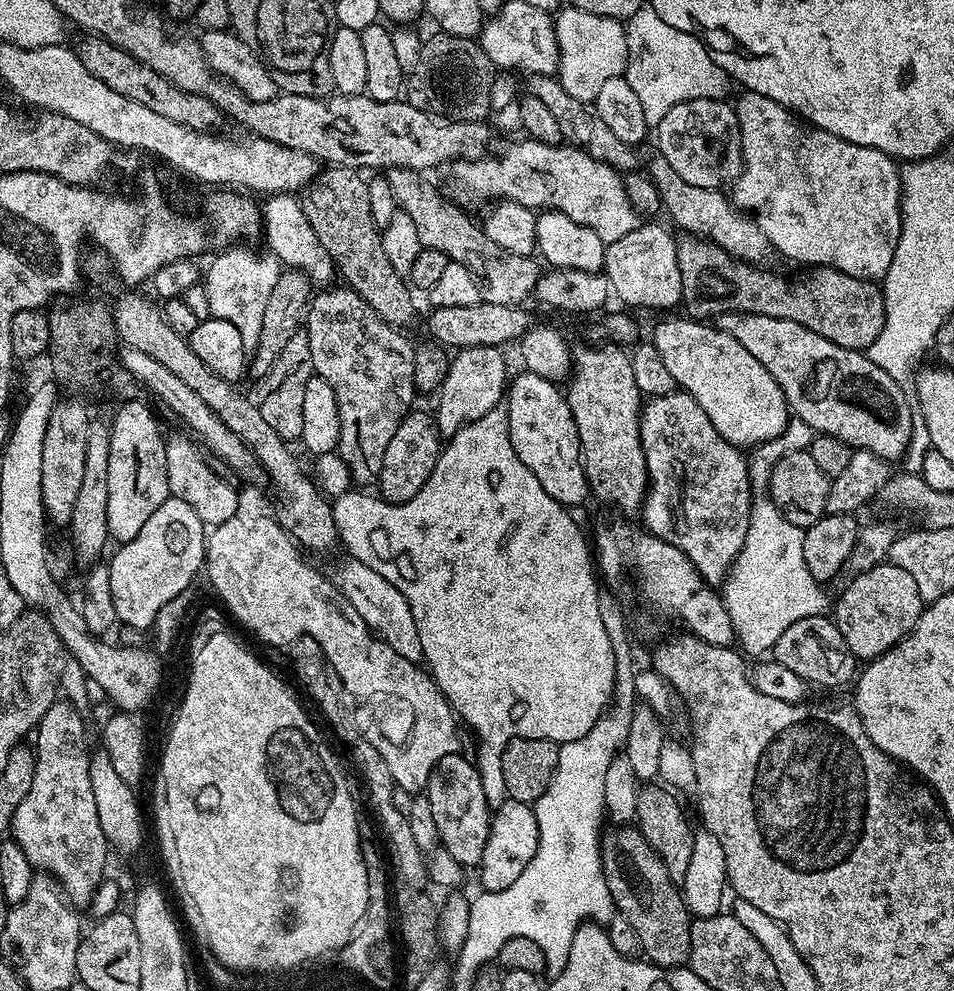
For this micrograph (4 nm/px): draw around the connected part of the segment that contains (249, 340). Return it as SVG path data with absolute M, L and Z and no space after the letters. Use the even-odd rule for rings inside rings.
M231 248L224 250L229 252L213 258L202 283L209 299L210 317L230 322L238 334L242 334L245 349L251 350L256 347L258 334L262 334L262 313L282 268L271 255L255 256L248 248Z

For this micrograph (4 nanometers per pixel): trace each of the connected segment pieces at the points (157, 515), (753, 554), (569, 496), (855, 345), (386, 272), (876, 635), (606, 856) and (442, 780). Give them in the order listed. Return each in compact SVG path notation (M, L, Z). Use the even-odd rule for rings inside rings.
M169 495L168 499L150 514L146 526L134 534L134 538L123 541L120 548L113 554L112 560L107 561L110 574L110 594L114 596L114 610L116 619L126 627L136 627L148 630L153 627L158 612L176 595L185 593L196 575L201 575L206 564L206 525L200 521L194 509L182 502L177 496Z
M791 417L786 426L786 430L778 438L767 440L757 445L747 457L748 476L751 478L753 495L757 497L752 504L751 516L748 519L747 538L744 540L743 548L736 556L735 562L730 567L727 576L722 584L722 599L724 608L730 614L731 626L735 641L741 651L748 655L763 657L767 655L777 644L778 638L783 631L794 623L804 618L825 615L830 608L830 598L828 600L824 591L820 590L821 585L810 574L809 567L806 566L803 547L805 545L804 529L794 526L781 514L779 508L773 501L764 496L768 492L768 479L773 474L773 467L786 454L805 451L816 433L808 423L802 422L797 417Z
M524 370L521 376L511 381L506 389L506 399L509 404L509 436L512 439L512 448L522 458L522 462L542 482L546 494L550 494L559 504L573 506L589 499L590 489L588 479L584 473L584 462L580 459L580 439L574 426L574 418L568 409L565 393L560 392L555 383L538 374Z
M691 234L685 235L676 245L678 254L678 274L682 274L683 307L688 307L693 317L715 318L727 312L741 312L747 316L765 316L798 322L806 330L814 330L822 338L834 342L834 346L842 346L846 350L864 352L882 334L882 326L886 322L886 302L883 287L874 280L859 280L850 274L840 272L837 268L816 266L805 276L797 280L787 280L784 276L775 276L772 272L763 272L763 267L736 260L726 250L710 240Z
M325 167L302 189L298 199L310 226L314 226L314 234L318 234L318 242L332 255L339 275L340 272L344 275L343 283L357 292L387 324L405 326L416 316L413 293L405 277L396 273L386 258L382 232L376 227L376 216L370 206L368 180L360 176L363 175L351 168Z
M876 564L870 570L856 572L853 577L844 593L834 600L834 619L857 661L871 662L912 633L926 604L920 599L918 582L902 566Z
M620 830L616 840L612 840L603 847L600 853L600 861L604 864L604 877L606 884L610 886L612 900L616 904L616 911L623 915L634 932L638 936L640 951L651 963L660 968L678 968L688 964L688 955L690 954L690 926L693 917L687 908L684 900L684 893L678 887L677 881L670 878L662 858L646 842L646 838L638 830Z
M460 752L442 758L436 763L436 769L433 770L432 777L428 780L426 795L430 802L430 809L434 814L434 821L438 828L443 851L448 852L450 858L454 858L454 862L458 862L465 870L475 869L486 850L490 831L490 802L482 790L482 772L480 768L473 761L471 764Z

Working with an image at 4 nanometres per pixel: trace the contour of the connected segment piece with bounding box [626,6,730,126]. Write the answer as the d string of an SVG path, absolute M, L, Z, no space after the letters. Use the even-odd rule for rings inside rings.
M641 6L627 21L628 33L628 70L626 79L630 82L630 90L638 97L642 106L642 114L646 114L649 126L657 126L662 122L674 106L692 99L719 100L725 94L729 77L712 61L712 53L708 51L704 41L690 32L674 30L674 26L666 26L662 18L658 18L651 6Z

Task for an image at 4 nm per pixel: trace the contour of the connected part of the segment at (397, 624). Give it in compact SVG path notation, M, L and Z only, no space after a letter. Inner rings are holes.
M349 559L347 563L337 570L334 583L350 602L350 606L358 610L362 622L366 622L366 626L384 643L389 644L395 652L402 654L402 658L413 662L423 661L424 651L422 642L418 638L414 614L404 595L390 582L386 582L386 578L378 574L378 570L370 570L370 566L353 559Z

